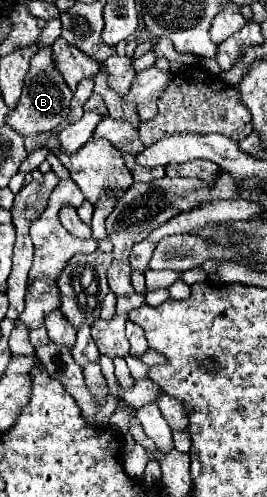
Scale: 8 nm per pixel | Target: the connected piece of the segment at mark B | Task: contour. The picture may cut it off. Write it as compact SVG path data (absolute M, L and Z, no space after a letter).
M43 46L31 58L31 68L25 78L23 94L19 100L19 134L21 136L35 136L39 132L53 130L59 122L63 122L69 114L69 102L73 98L71 88L63 82L61 74L55 70L51 60L51 48Z

